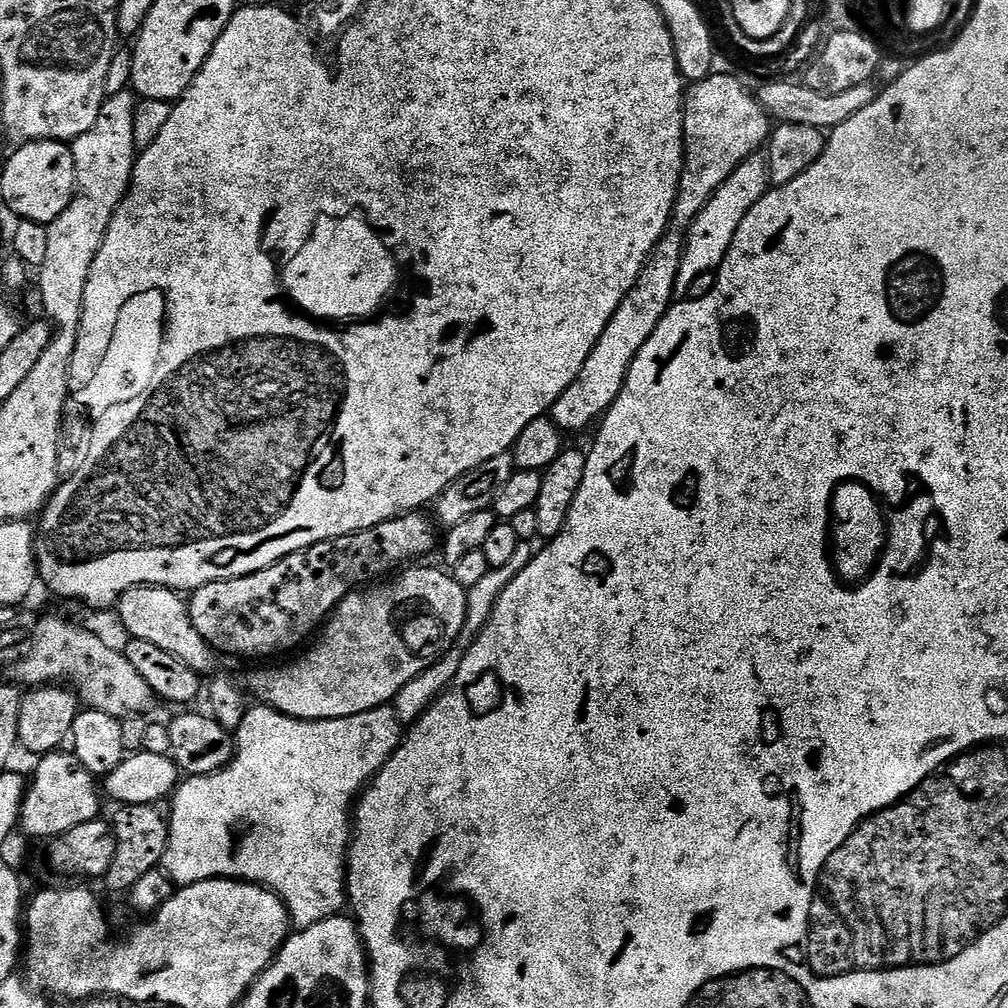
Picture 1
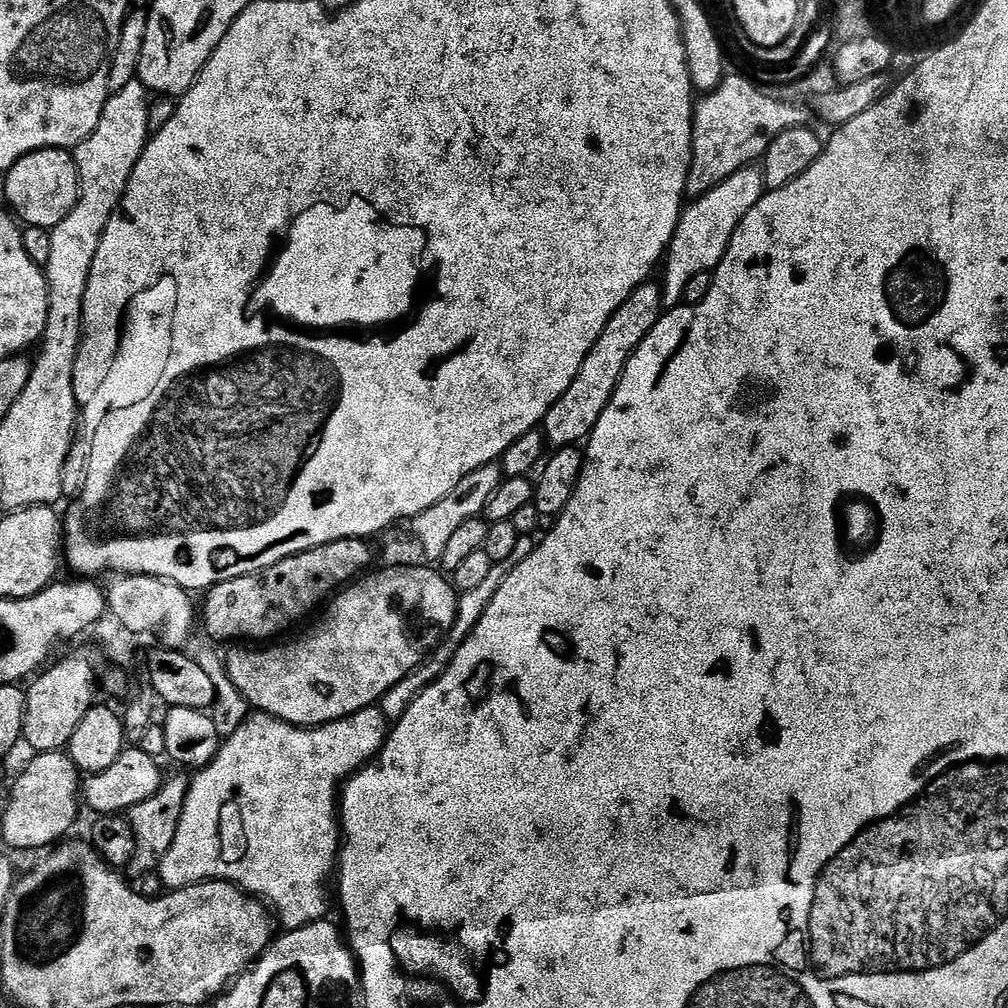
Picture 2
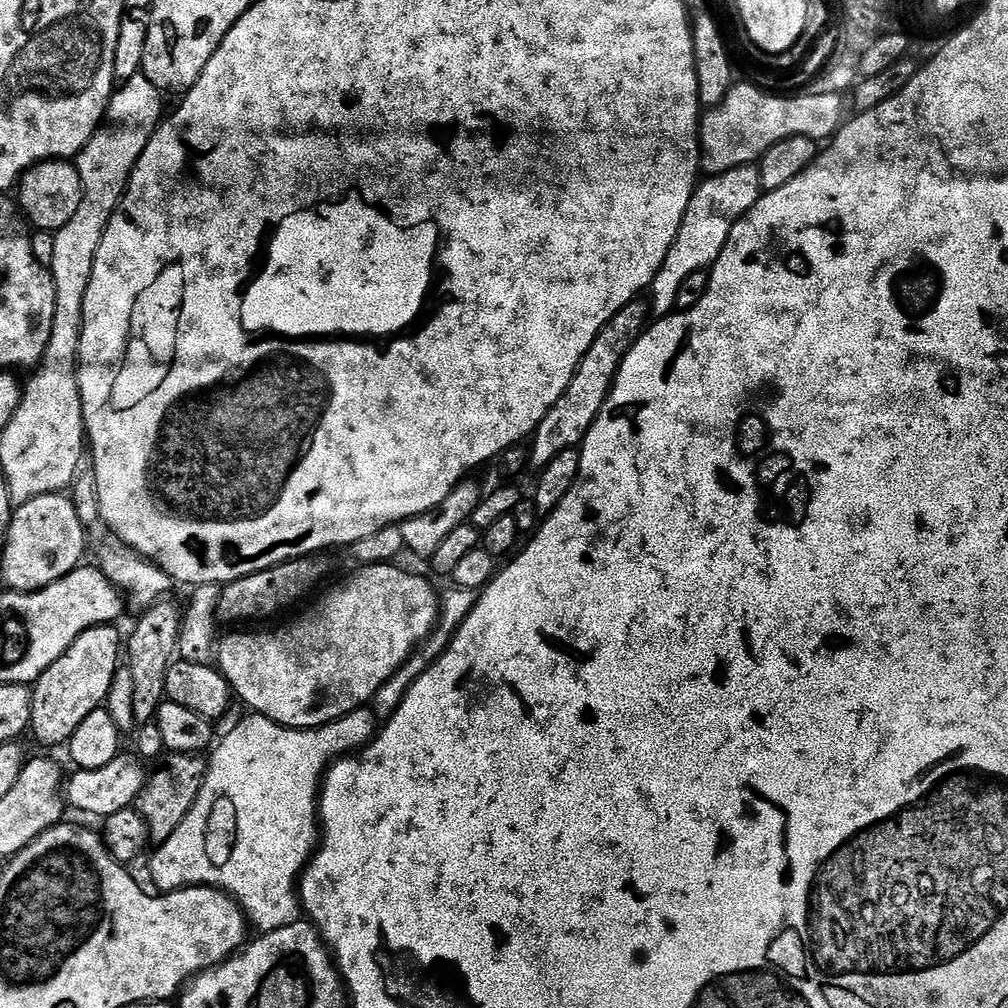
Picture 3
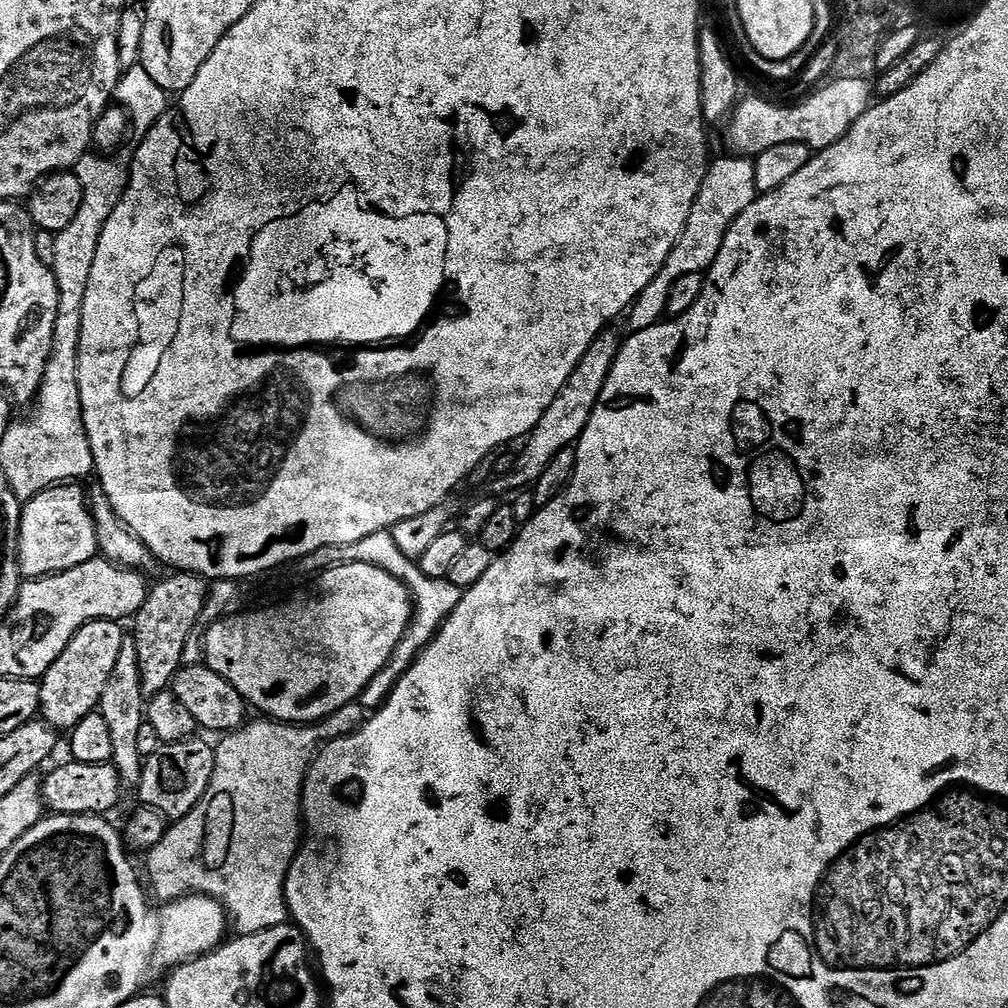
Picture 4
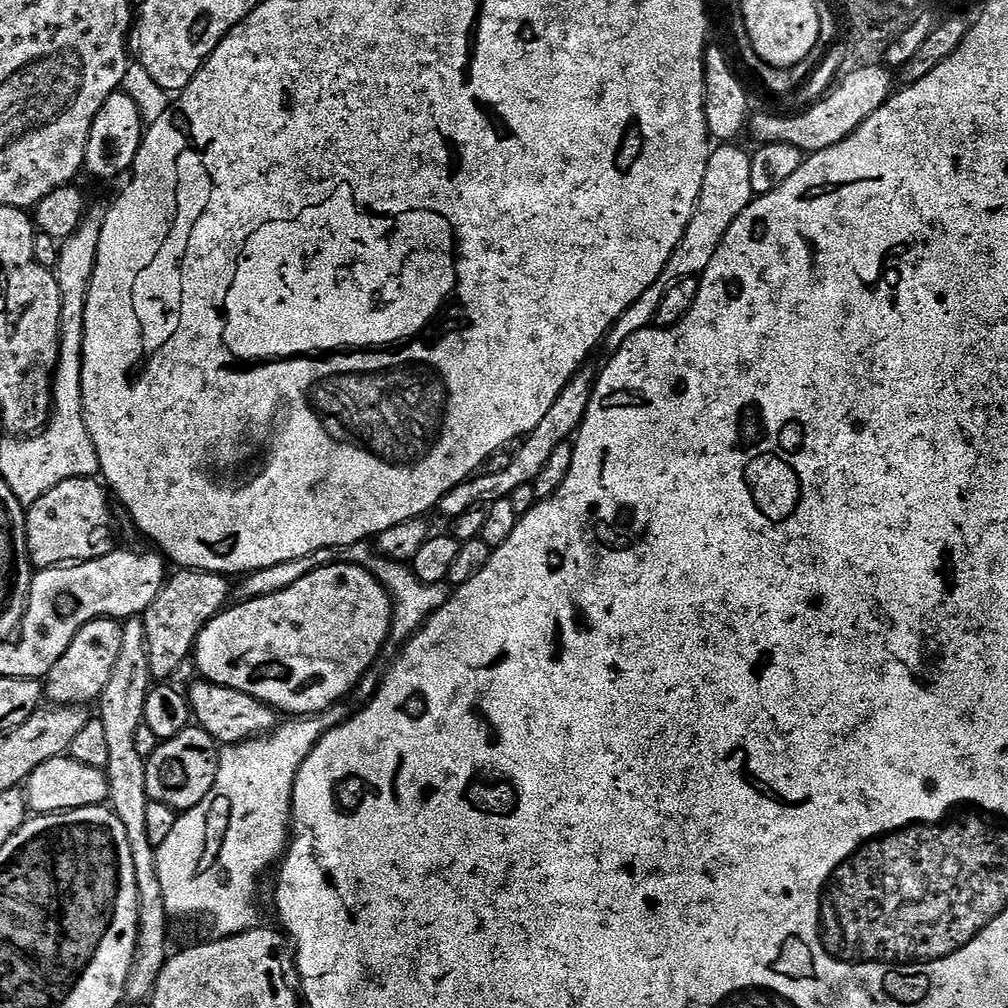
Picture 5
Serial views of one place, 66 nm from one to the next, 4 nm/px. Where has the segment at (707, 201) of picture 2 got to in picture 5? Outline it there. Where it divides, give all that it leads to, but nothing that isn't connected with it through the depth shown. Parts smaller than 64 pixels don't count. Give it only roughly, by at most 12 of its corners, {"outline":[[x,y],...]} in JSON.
{"outline":[[713,147],[696,209],[654,286],[609,328],[609,353],[703,276],[754,199],[749,149]]}

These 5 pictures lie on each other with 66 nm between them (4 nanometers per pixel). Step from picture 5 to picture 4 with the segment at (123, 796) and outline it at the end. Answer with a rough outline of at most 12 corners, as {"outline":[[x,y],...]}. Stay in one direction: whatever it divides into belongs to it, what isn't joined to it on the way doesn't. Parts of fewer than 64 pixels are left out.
{"outline":[[125,638],[98,710],[110,725],[110,762],[139,789],[146,757],[140,649]]}

